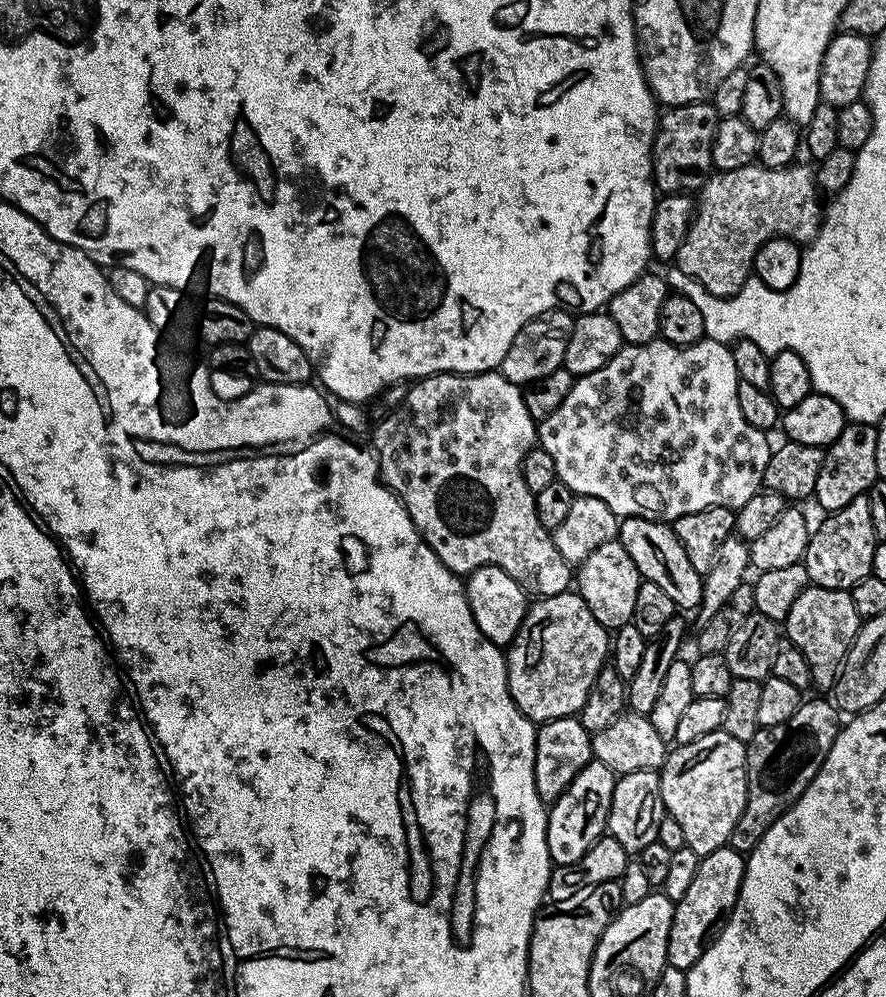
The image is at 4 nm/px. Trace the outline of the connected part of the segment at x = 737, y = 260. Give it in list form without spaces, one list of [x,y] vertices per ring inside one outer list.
[[[753,162],[738,170],[713,171],[699,189],[696,214],[676,255],[675,267],[710,294],[732,296],[753,275],[756,251],[765,242],[777,238],[807,242],[816,237],[822,219],[820,200],[815,171],[803,162],[785,168],[767,168]]]

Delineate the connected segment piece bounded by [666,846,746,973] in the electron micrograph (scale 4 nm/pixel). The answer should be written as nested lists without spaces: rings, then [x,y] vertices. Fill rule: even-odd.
[[[725,846],[700,857],[698,871],[686,889],[686,894],[675,901],[674,918],[670,922],[670,938],[666,942],[667,967],[687,973],[702,958],[702,954],[720,931],[725,919],[732,912],[742,886],[745,853]]]

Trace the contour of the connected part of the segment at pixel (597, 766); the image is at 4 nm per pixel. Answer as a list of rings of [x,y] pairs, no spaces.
[[[593,758],[586,766],[582,766],[582,770],[578,770],[578,778],[574,778],[574,782],[570,782],[570,786],[566,786],[564,793],[547,809],[546,846],[553,865],[578,862],[578,858],[582,858],[582,854],[586,854],[586,850],[590,850],[590,846],[594,846],[594,842],[598,842],[598,838],[605,835],[610,814],[610,798],[614,798],[617,779],[617,773],[612,772],[610,766],[602,766],[602,762]]]

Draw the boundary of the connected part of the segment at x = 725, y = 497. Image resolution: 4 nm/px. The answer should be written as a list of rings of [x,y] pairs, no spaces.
[[[659,338],[645,344],[625,344],[618,350],[618,354],[614,354],[614,358],[610,358],[610,362],[606,362],[606,366],[602,366],[602,370],[594,370],[594,374],[573,379],[570,394],[566,394],[566,402],[562,402],[562,406],[558,406],[550,418],[539,421],[538,444],[548,451],[550,458],[554,458],[556,479],[570,486],[575,495],[602,498],[602,502],[614,510],[617,518],[637,516],[671,522],[682,518],[682,514],[694,514],[694,510],[706,510],[710,506],[726,506],[735,510],[746,506],[746,502],[750,502],[750,498],[761,491],[766,462],[770,462],[773,450],[765,432],[750,426],[750,422],[746,422],[742,415],[742,409],[738,406],[739,385],[740,375],[734,370],[731,347],[717,340],[705,338],[690,346],[674,346]]]

